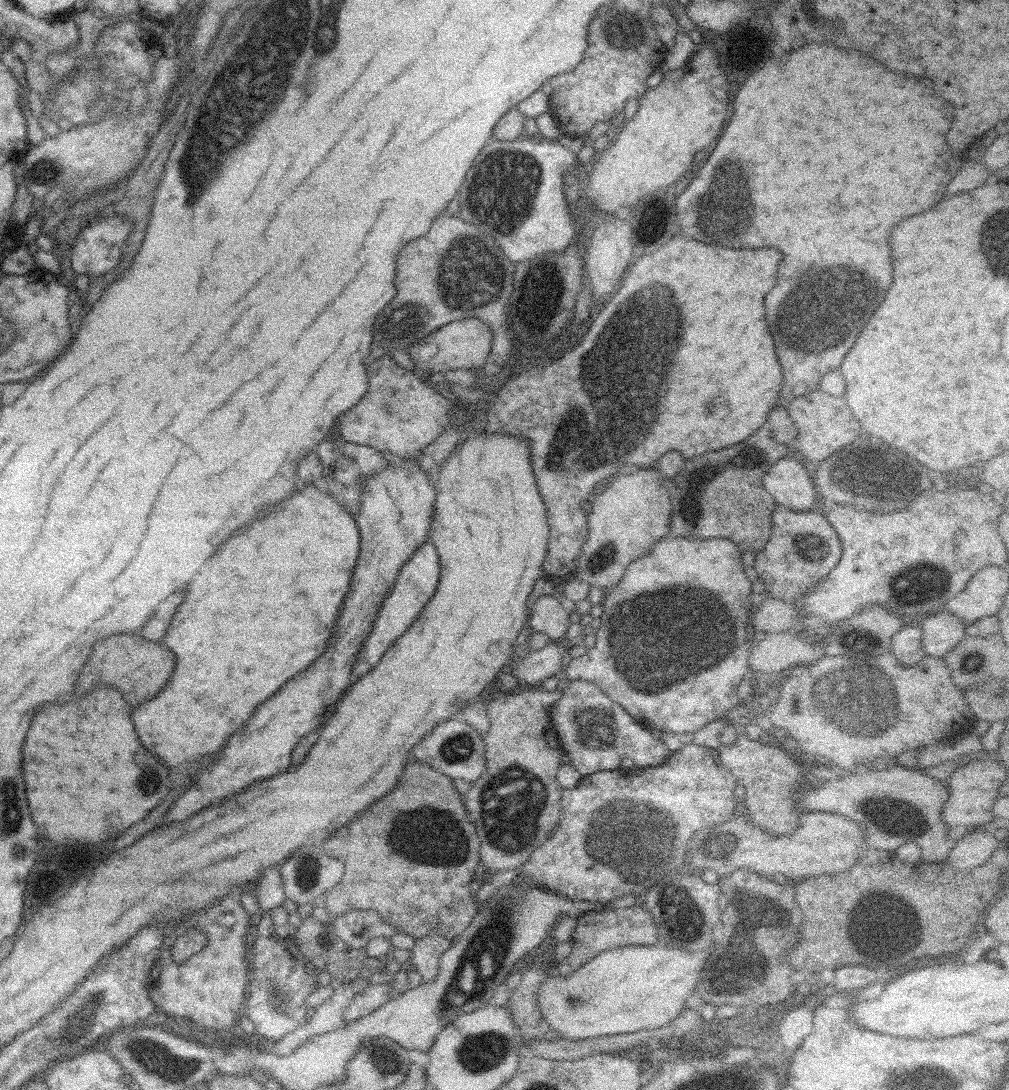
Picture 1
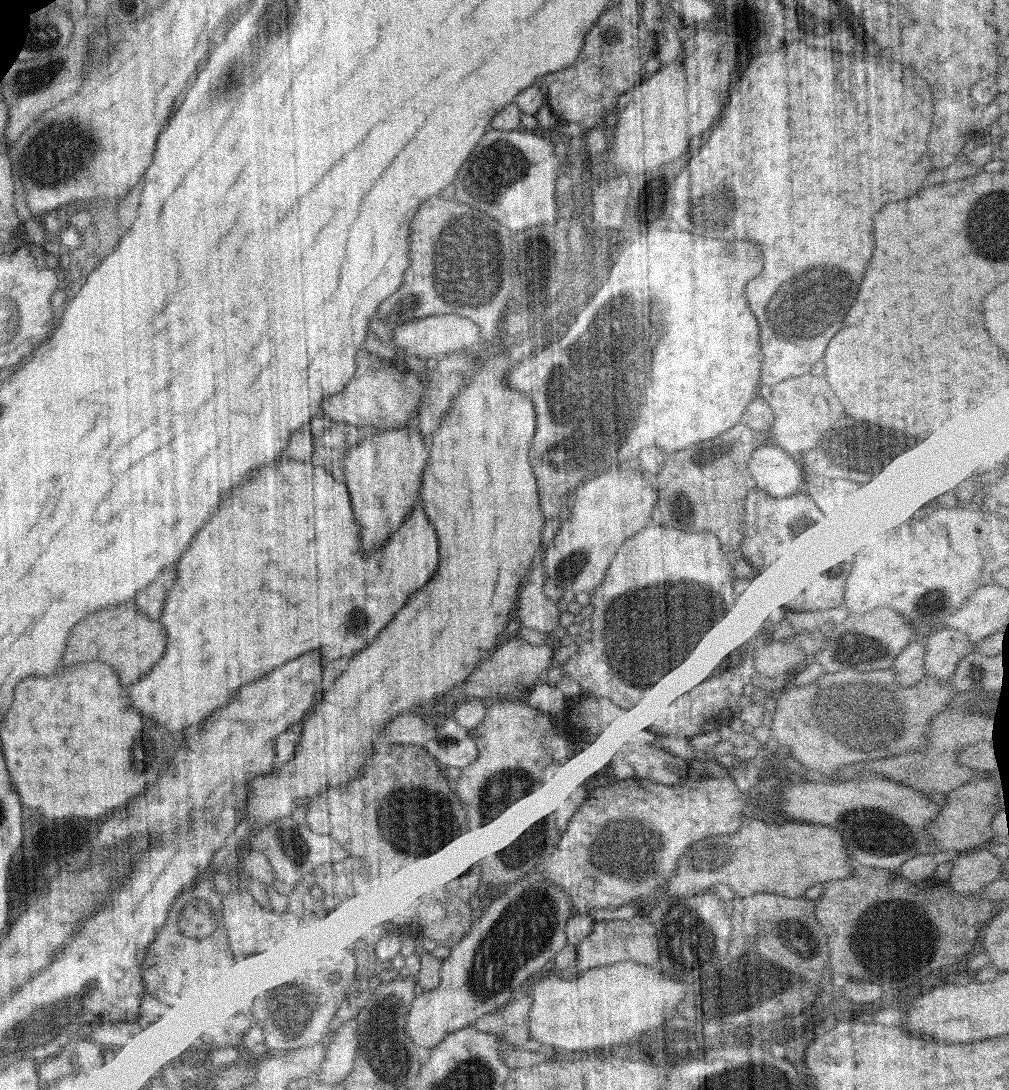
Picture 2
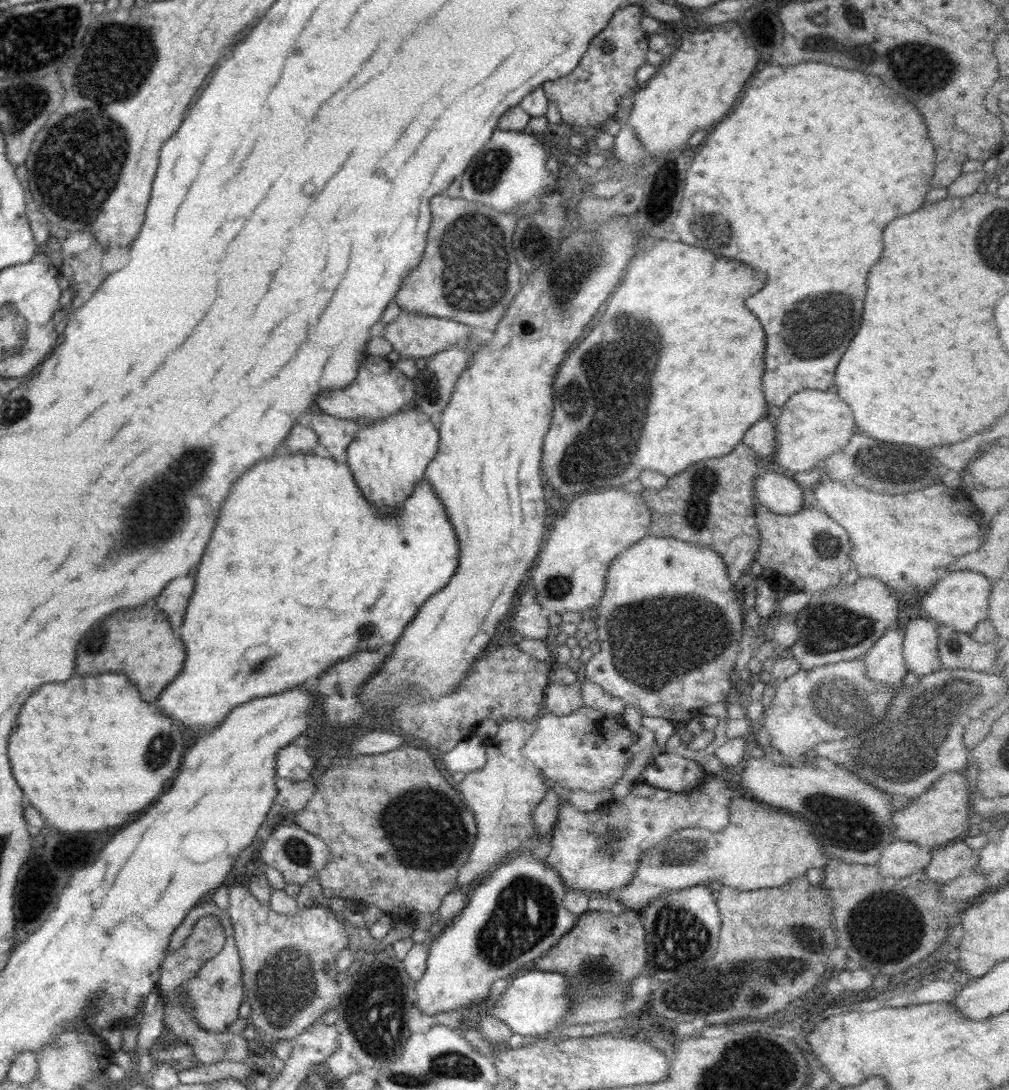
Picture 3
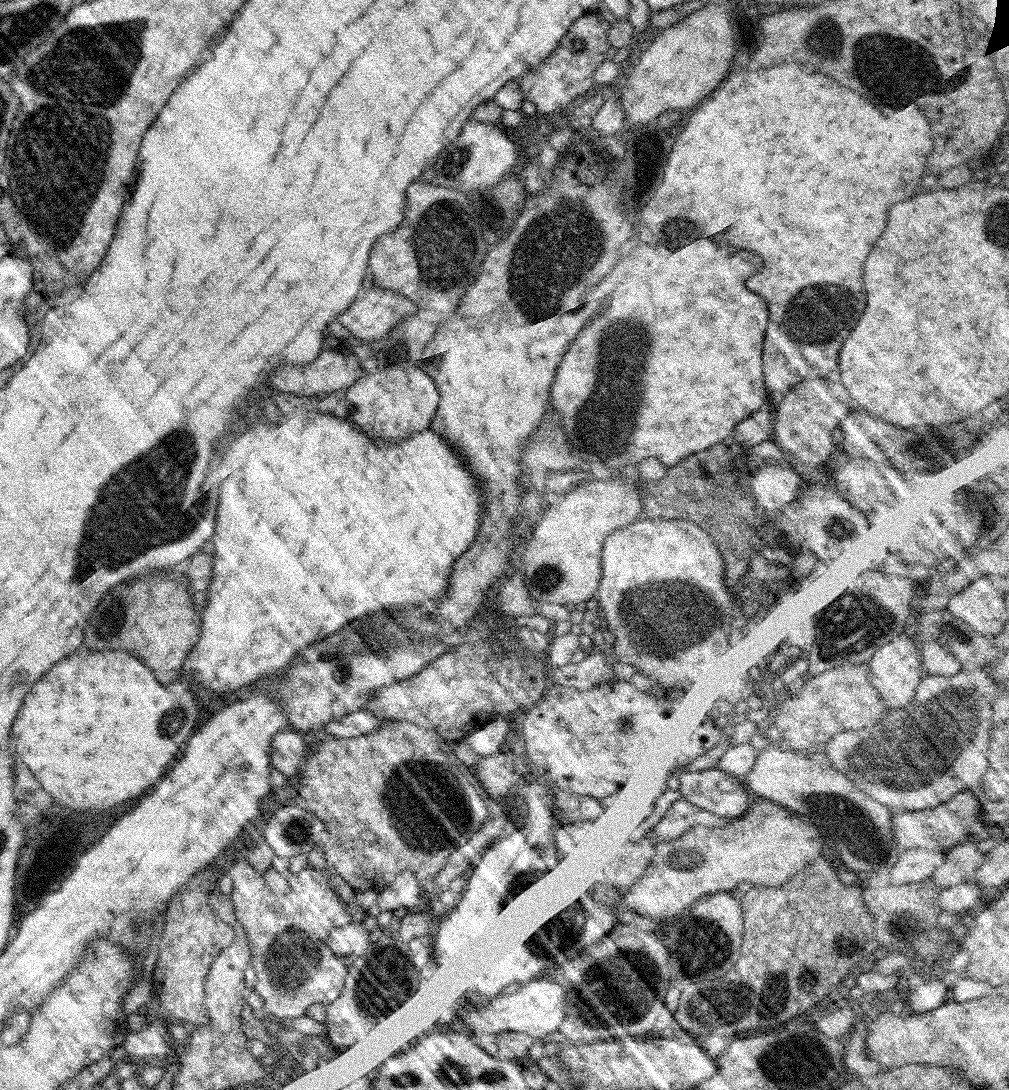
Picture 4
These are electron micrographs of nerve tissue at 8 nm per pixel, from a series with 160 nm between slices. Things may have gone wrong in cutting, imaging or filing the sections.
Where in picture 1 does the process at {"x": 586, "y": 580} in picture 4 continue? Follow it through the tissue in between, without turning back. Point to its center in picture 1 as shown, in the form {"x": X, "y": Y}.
{"x": 634, "y": 512}

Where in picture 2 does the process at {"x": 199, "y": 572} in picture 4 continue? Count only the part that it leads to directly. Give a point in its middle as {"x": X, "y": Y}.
{"x": 151, "y": 600}

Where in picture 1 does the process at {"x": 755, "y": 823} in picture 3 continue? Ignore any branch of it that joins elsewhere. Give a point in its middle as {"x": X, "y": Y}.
{"x": 825, "y": 844}

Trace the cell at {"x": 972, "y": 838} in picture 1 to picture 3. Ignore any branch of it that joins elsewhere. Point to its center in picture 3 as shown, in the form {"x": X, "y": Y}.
{"x": 949, "y": 862}

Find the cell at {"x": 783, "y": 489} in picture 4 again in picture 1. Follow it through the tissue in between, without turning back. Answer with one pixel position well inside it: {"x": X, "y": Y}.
{"x": 788, "y": 484}

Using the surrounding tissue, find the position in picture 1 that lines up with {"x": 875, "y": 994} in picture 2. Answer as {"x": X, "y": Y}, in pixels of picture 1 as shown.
{"x": 866, "y": 982}

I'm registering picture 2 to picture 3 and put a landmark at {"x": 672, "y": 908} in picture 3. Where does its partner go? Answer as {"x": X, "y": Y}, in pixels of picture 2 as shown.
{"x": 680, "y": 918}

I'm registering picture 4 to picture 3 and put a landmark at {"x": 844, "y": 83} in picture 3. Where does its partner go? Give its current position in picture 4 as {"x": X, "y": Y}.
{"x": 820, "y": 80}

